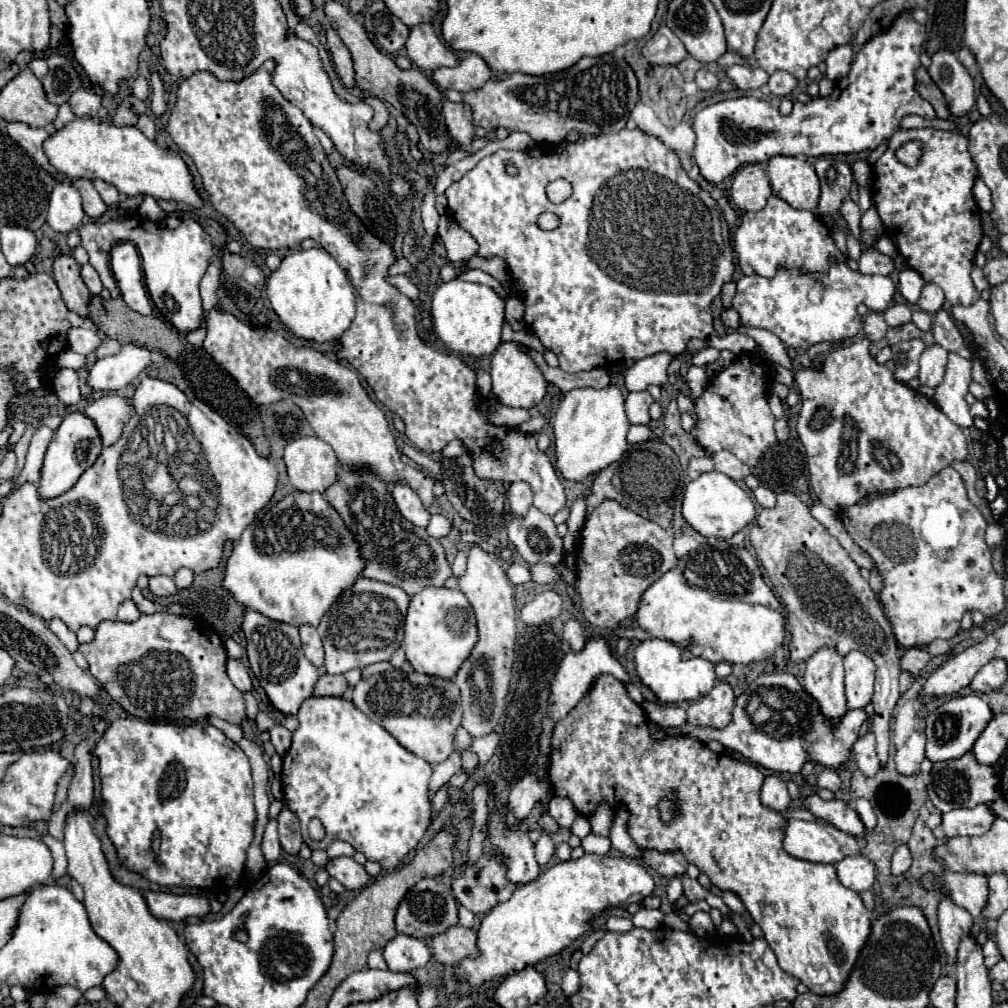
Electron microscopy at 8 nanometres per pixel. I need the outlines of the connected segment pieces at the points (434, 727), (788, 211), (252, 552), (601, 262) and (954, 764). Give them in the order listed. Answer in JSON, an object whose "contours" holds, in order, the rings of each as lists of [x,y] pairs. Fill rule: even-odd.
{"contours":[[[[377,662],[363,668],[363,680],[353,688],[353,704],[381,724],[401,746],[429,764],[439,764],[453,752],[455,732],[463,718],[461,694],[453,680],[419,672],[405,674],[389,662]]],[[[771,196],[763,210],[745,212],[741,216],[741,224],[735,232],[733,242],[741,272],[757,274],[763,278],[773,278],[779,268],[799,268],[803,274],[825,274],[825,270],[829,270],[831,266],[831,258],[845,262],[845,256],[835,246],[829,228],[825,226],[825,222],[821,222],[821,218],[817,218],[815,212],[795,210],[777,196]]],[[[291,492],[249,524],[227,560],[223,586],[239,604],[293,626],[317,626],[329,606],[365,570],[361,546],[319,492]]],[[[619,130],[613,134],[601,134],[601,136],[587,136],[581,142],[569,142],[565,148],[555,148],[549,144],[535,146],[523,152],[515,150],[497,150],[491,156],[485,156],[477,162],[473,170],[469,170],[461,180],[453,182],[445,196],[449,200],[449,216],[459,222],[461,228],[465,228],[477,242],[479,242],[479,256],[501,256],[511,272],[511,278],[515,278],[515,286],[521,294],[521,300],[525,302],[527,312],[527,328],[537,334],[537,338],[543,342],[543,346],[557,354],[561,362],[561,370],[573,374],[581,370],[593,370],[593,368],[607,368],[611,362],[619,360],[641,360],[645,356],[657,354],[657,352],[671,352],[673,356],[683,356],[687,352],[687,342],[691,338],[707,340],[713,334],[713,318],[711,318],[711,302],[721,296],[721,286],[725,282],[733,280],[735,264],[733,264],[733,248],[729,238],[729,226],[721,216],[721,210],[717,206],[717,200],[711,196],[711,192],[703,190],[695,180],[687,176],[687,172],[681,168],[681,162],[677,154],[667,148],[657,136],[649,136],[643,130]],[[507,164],[513,164],[517,168],[517,174],[511,176],[507,172]],[[557,178],[565,178],[573,186],[573,196],[561,204],[553,204],[547,194],[545,186]],[[541,212],[555,212],[561,218],[561,224],[557,230],[545,232],[537,226],[537,216]]],[[[971,752],[963,754],[957,760],[933,764],[931,784],[929,784],[929,800],[943,814],[949,810],[957,810],[957,808],[973,808],[977,804],[987,804],[987,802],[997,800],[999,796],[1001,796],[999,780],[997,780],[993,768],[979,764]]]]}

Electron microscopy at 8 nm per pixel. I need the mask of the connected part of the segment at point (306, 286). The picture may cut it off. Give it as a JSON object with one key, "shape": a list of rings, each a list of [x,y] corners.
{"shape":[[[323,248],[297,250],[281,260],[281,266],[267,280],[267,296],[281,322],[299,338],[313,342],[337,340],[353,322],[353,286],[335,258]]]}

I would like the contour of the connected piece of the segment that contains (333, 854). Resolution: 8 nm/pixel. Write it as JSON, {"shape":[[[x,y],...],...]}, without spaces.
{"shape":[[[339,840],[331,842],[329,848],[327,848],[329,858],[337,858],[337,856],[353,856],[353,852],[355,852],[355,850],[353,850],[351,844],[347,844],[347,842],[339,842]]]}

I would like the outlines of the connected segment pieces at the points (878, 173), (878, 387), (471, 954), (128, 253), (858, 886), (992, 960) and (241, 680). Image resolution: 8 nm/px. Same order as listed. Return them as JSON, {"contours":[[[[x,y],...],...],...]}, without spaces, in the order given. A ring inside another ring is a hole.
{"contours":[[[[935,128],[897,130],[897,132],[889,138],[889,146],[887,146],[887,150],[883,152],[883,156],[875,162],[873,176],[875,176],[875,180],[873,180],[873,184],[871,184],[871,200],[873,200],[873,206],[877,208],[877,212],[879,212],[879,216],[881,216],[881,222],[883,222],[883,226],[885,226],[885,236],[891,238],[891,242],[893,242],[895,248],[897,248],[897,252],[905,258],[907,266],[913,268],[915,272],[919,272],[921,278],[923,278],[927,284],[937,284],[937,286],[941,286],[949,304],[971,306],[975,300],[979,300],[979,298],[981,298],[981,292],[975,288],[975,284],[973,284],[973,280],[971,280],[971,268],[973,268],[973,258],[975,258],[975,252],[977,252],[977,248],[979,248],[979,242],[981,242],[981,238],[983,238],[983,228],[981,228],[981,210],[979,210],[979,206],[977,206],[977,202],[975,202],[975,198],[973,198],[973,182],[975,182],[975,178],[977,178],[977,168],[973,166],[973,156],[969,154],[969,140],[967,140],[967,136],[963,136],[963,134],[959,134],[959,132],[943,132],[943,130],[935,130]],[[913,138],[917,138],[917,140],[923,142],[923,156],[921,156],[921,160],[919,160],[919,164],[917,164],[915,168],[909,168],[909,166],[903,166],[903,164],[895,158],[895,150],[897,150],[903,142],[909,142],[909,140],[913,140]]],[[[741,326],[739,332],[749,334],[773,362],[793,372],[795,384],[801,394],[797,436],[807,452],[809,480],[817,498],[831,510],[837,512],[841,508],[853,506],[867,498],[867,494],[883,494],[907,486],[921,486],[931,476],[939,474],[945,466],[951,466],[955,460],[967,458],[967,438],[963,430],[953,424],[945,414],[941,414],[931,398],[909,388],[907,384],[897,382],[887,366],[871,362],[869,338],[861,338],[851,342],[849,346],[839,346],[831,350],[823,360],[823,368],[817,372],[795,366],[793,360],[787,356],[783,342],[775,334],[745,326]]],[[[457,924],[457,926],[449,928],[445,934],[433,936],[433,958],[445,966],[457,966],[457,962],[463,962],[465,958],[477,958],[477,934],[475,934],[475,930]]],[[[121,242],[111,250],[111,270],[121,290],[125,304],[139,312],[151,314],[153,306],[143,286],[143,272],[141,272],[141,256],[131,242]]],[[[863,854],[859,856],[849,856],[841,862],[835,864],[835,870],[837,870],[837,876],[839,876],[839,882],[855,892],[865,892],[873,886],[875,882],[875,868],[871,864],[871,860]]],[[[989,938],[989,940],[983,944],[983,956],[985,956],[985,966],[987,966],[987,968],[995,966],[995,964],[1001,960],[1001,952],[999,952],[999,948],[997,948],[997,944],[995,944],[993,938]]],[[[229,658],[229,660],[227,660],[227,674],[229,674],[231,682],[233,682],[241,692],[251,690],[251,678],[249,678],[247,668],[245,668],[245,664],[243,664],[241,658]]]]}

